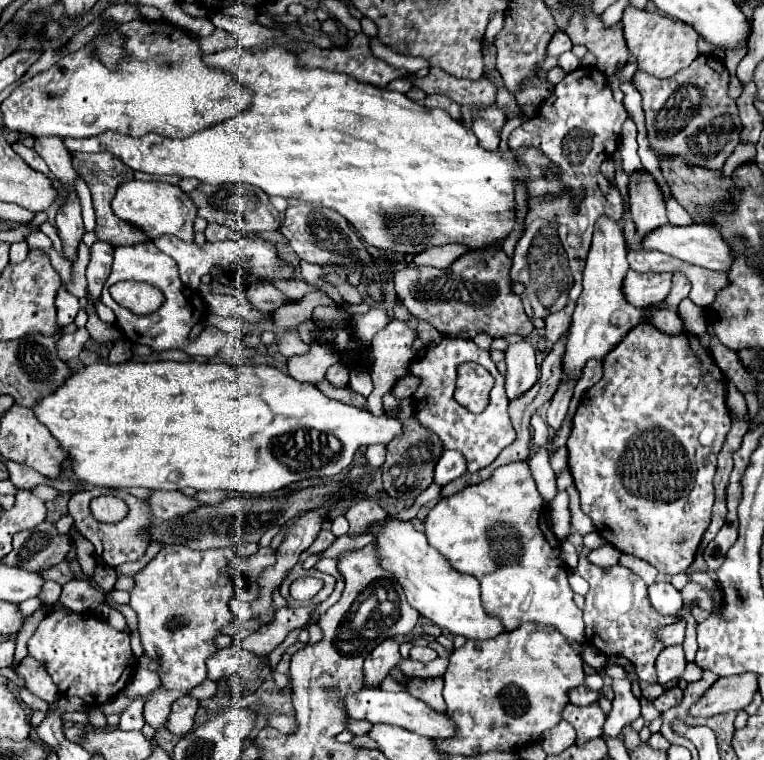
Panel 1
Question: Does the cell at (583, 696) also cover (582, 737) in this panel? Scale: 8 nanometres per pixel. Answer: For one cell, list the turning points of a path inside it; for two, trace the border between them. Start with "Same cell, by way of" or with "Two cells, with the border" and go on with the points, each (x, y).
Two cells, with the border (570, 703), (576, 704), (577, 706), (590, 706), (599, 703)

